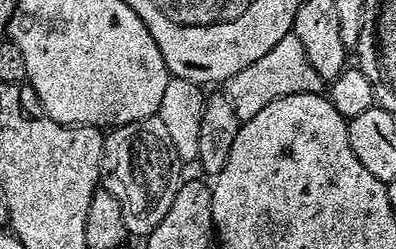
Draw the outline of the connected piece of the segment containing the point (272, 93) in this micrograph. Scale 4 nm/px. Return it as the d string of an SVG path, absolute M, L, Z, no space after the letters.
M293 37L280 39L268 55L260 55L256 63L248 63L244 71L230 78L224 85L224 96L229 101L232 111L238 116L239 122L252 119L252 115L264 111L268 103L280 99L284 95L296 95L297 93L317 93L323 88L321 77L312 71L312 65L308 63L304 55L304 49L300 47L300 41Z

